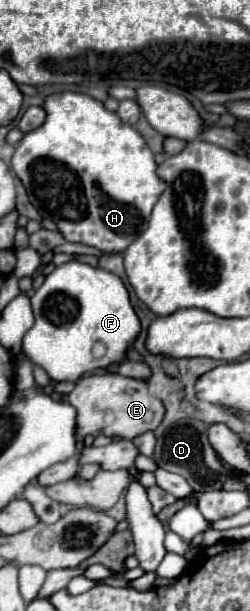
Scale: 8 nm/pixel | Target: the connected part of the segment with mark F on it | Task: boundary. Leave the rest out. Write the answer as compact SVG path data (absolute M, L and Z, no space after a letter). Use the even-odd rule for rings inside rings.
M78 260L66 262L54 268L54 272L46 276L44 284L32 296L32 310L36 322L24 334L22 352L26 350L26 356L32 360L32 364L44 368L50 380L54 382L78 382L88 372L124 362L128 346L132 346L132 342L138 338L142 330L140 318L130 304L130 296L122 280L112 272L106 272L102 268L92 268L90 264ZM98 348L102 348L104 354L94 354Z

